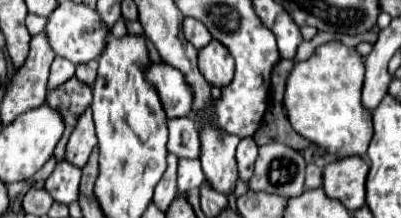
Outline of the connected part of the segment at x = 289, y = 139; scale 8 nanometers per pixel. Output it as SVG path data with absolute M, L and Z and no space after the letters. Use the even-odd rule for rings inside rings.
M272 103L264 117L266 117L266 121L268 121L268 127L256 131L256 135L254 135L256 145L280 141L280 143L286 143L286 145L296 147L296 149L300 149L300 151L310 145L310 141L306 141L304 137L300 137L300 135L290 127L290 123L288 123L288 119L284 117L280 105L274 105L274 103Z

